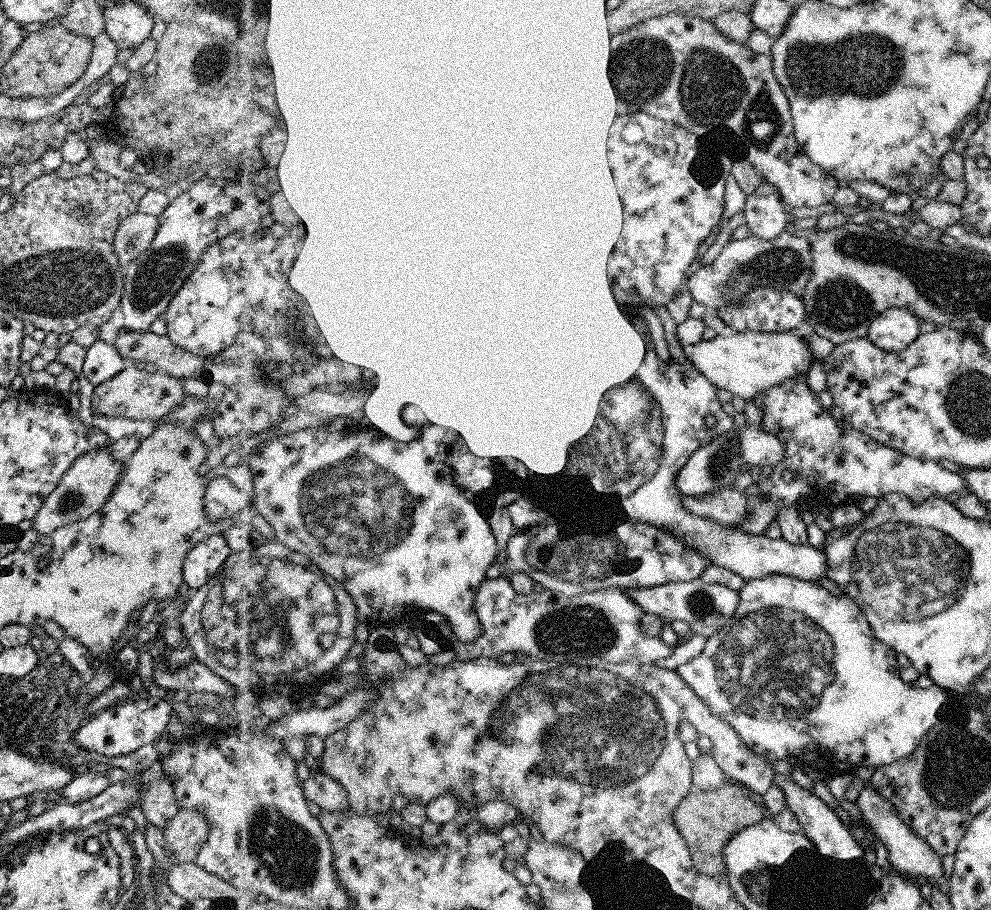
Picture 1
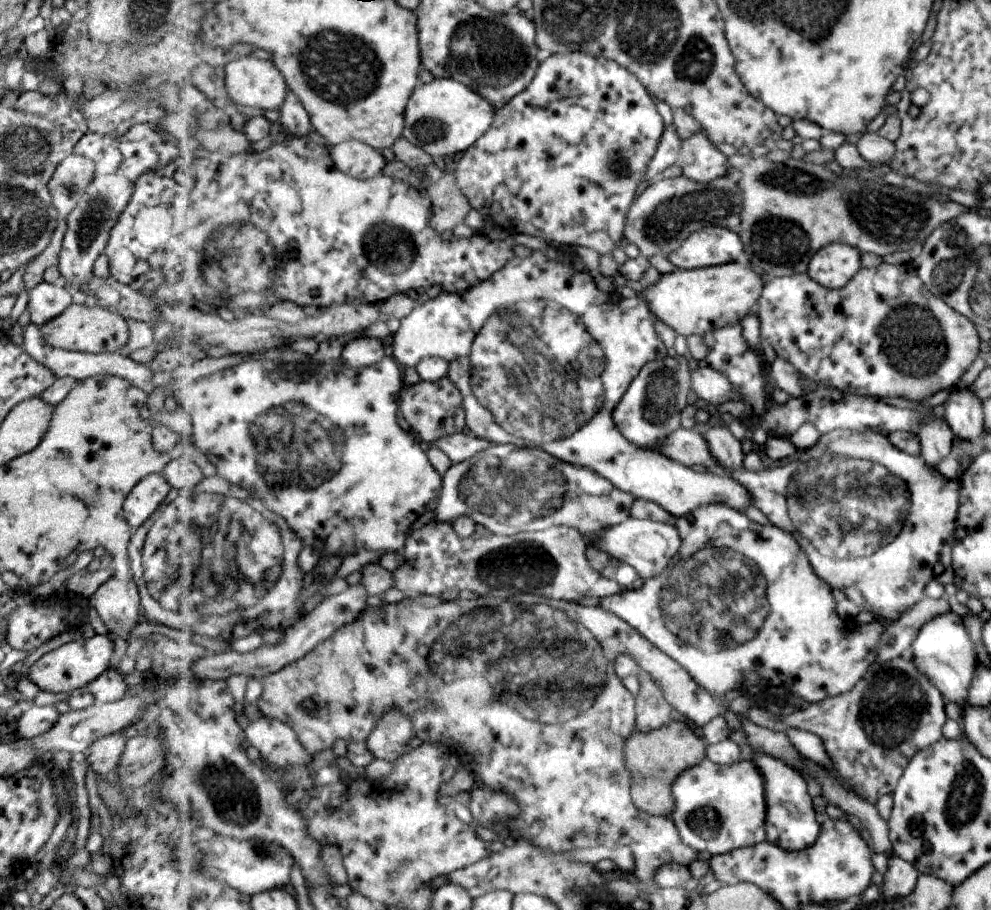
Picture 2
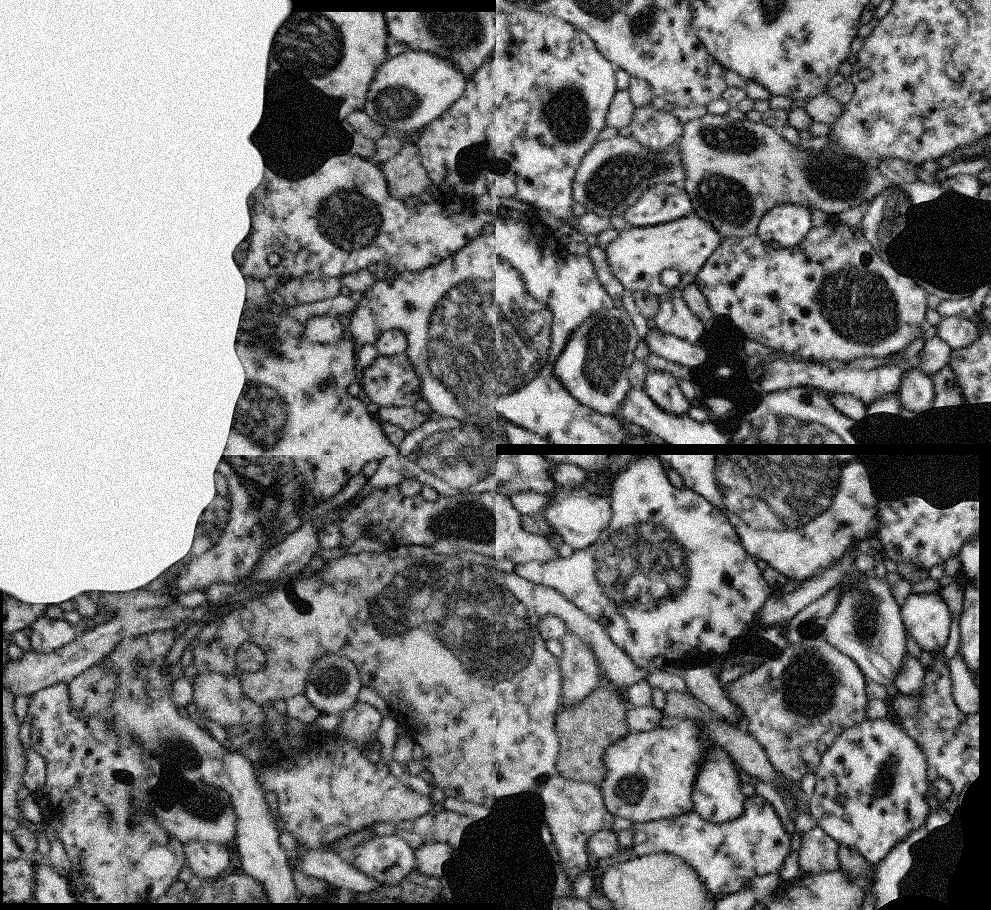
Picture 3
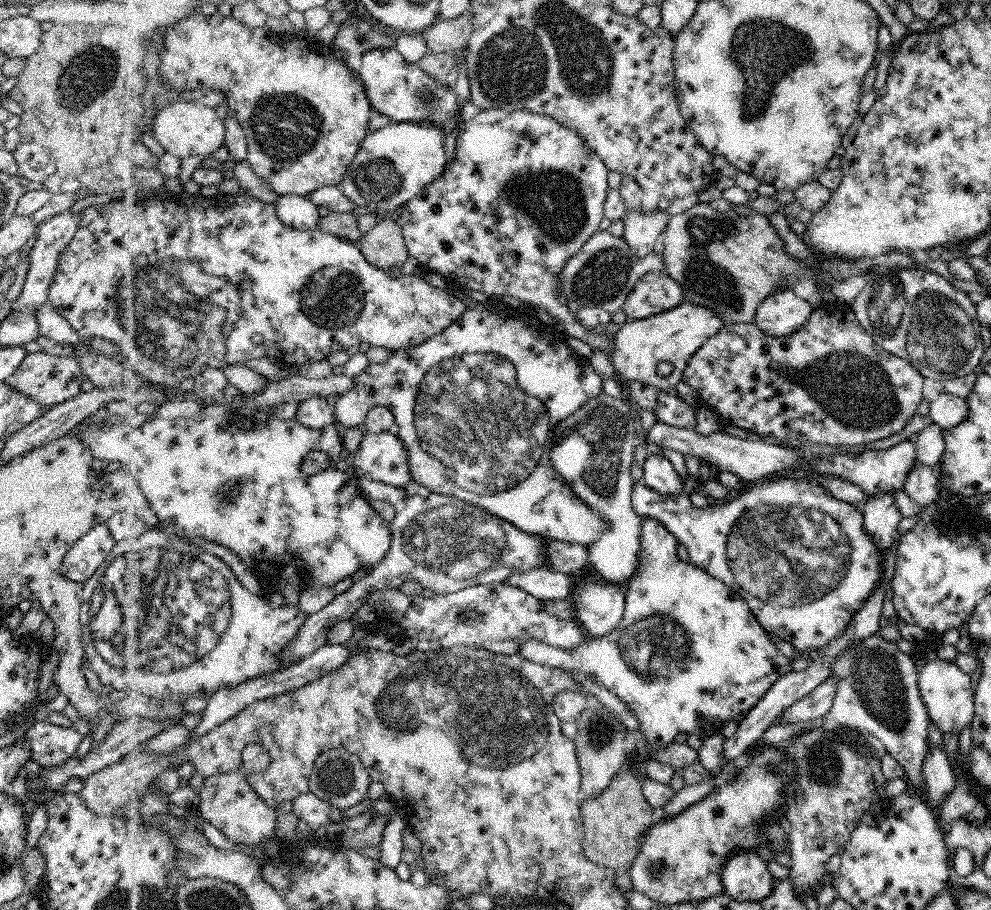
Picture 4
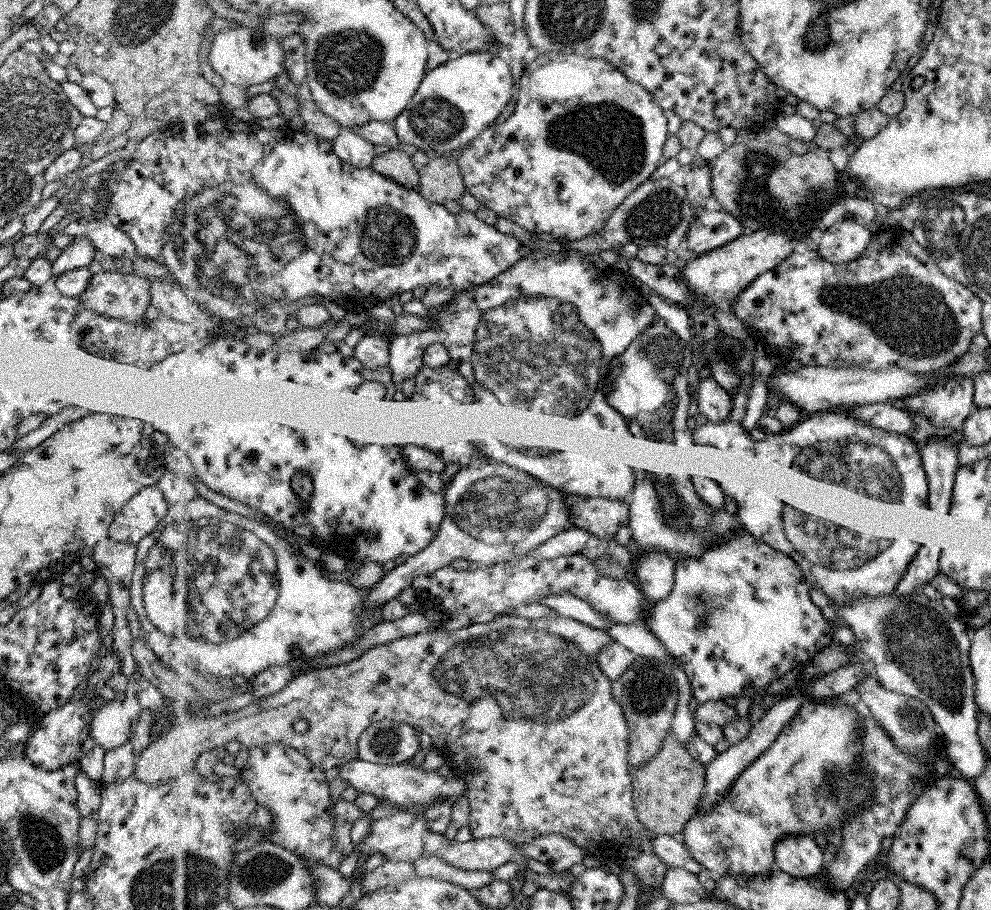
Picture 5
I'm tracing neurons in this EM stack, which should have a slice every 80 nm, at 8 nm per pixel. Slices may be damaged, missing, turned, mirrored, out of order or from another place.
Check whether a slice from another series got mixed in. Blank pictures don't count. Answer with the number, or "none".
none

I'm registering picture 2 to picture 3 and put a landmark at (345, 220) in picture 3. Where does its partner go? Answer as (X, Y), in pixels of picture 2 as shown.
(385, 247)

